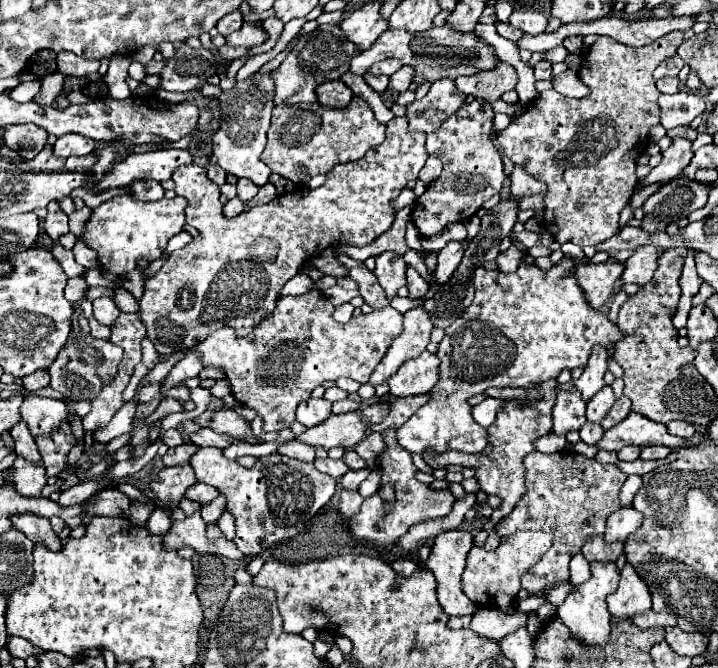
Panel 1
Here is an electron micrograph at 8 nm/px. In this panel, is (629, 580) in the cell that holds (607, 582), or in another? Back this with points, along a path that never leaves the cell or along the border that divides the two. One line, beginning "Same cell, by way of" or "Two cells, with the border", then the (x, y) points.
Two cells, with the border (612, 620), (606, 602), (606, 598), (609, 595), (612, 595), (614, 592), (616, 592), (616, 590), (618, 589), (619, 571)

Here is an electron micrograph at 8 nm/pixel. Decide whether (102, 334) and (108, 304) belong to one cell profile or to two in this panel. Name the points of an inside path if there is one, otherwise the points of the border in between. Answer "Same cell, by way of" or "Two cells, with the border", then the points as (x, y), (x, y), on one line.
Two cells, with the border (93, 317), (96, 318), (96, 320), (98, 320), (100, 324), (111, 327)

